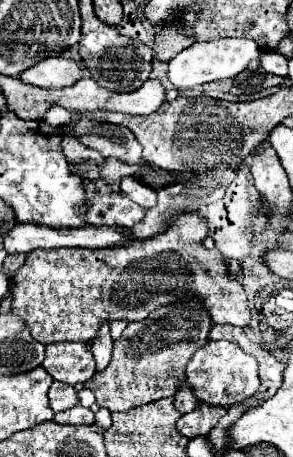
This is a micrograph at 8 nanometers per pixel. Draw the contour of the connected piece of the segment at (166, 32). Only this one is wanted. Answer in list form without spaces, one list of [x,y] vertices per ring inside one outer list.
[[[177,21],[177,23],[165,25],[159,31],[159,35],[155,37],[153,49],[155,49],[155,53],[159,55],[161,61],[171,60],[175,53],[179,53],[179,49],[185,49],[193,43],[193,39],[185,37],[181,31],[183,31],[183,25],[179,25],[179,21]]]

